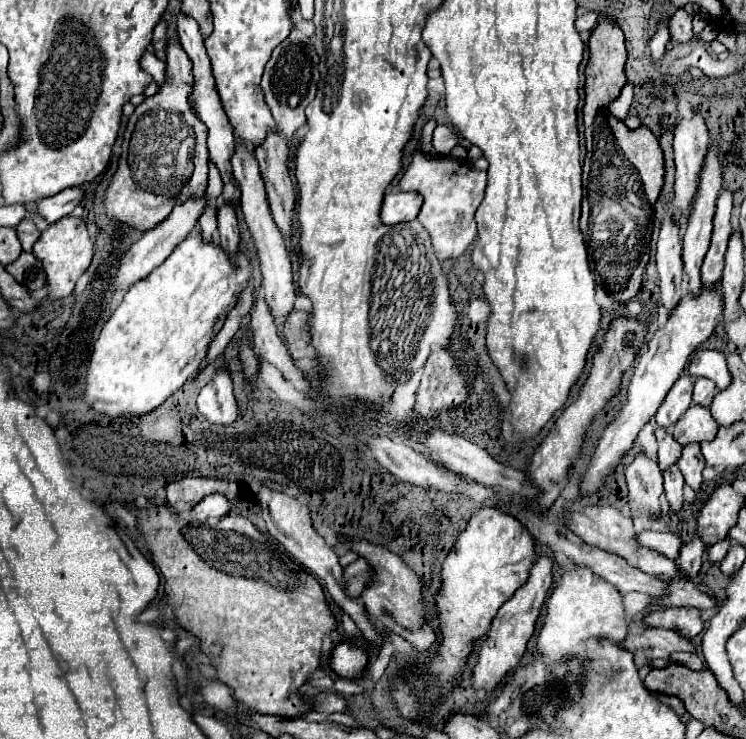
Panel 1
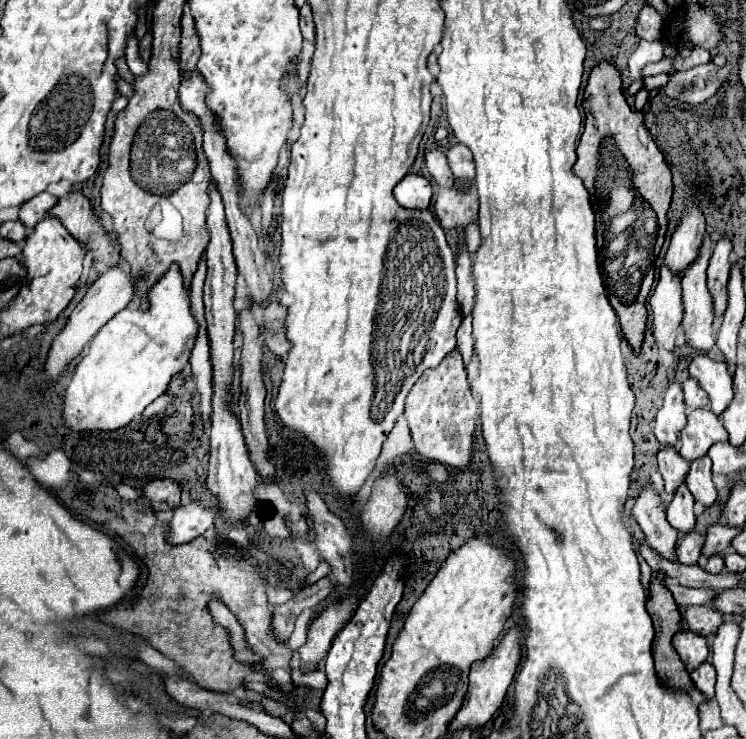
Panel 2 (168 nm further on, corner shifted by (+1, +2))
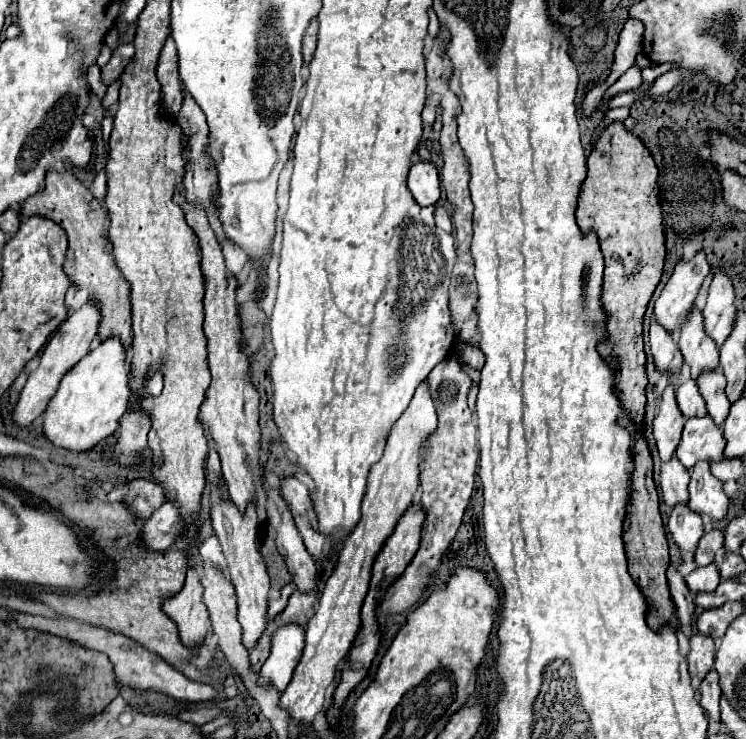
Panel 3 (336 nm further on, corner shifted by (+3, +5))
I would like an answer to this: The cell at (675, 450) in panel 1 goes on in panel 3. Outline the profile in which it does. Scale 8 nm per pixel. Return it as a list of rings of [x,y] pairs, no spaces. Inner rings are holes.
[[[676,457],[672,461],[662,463],[660,471],[660,487],[662,487],[662,497],[668,507],[676,507],[680,503],[688,503],[688,481],[690,473],[680,465]]]

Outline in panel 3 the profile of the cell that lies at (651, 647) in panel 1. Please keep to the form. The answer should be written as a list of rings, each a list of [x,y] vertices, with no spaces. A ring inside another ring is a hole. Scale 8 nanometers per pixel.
[[[696,633],[690,639],[688,663],[690,663],[690,677],[694,681],[694,687],[712,671],[712,667],[714,667],[714,653],[716,653],[716,647],[714,647],[712,637]]]

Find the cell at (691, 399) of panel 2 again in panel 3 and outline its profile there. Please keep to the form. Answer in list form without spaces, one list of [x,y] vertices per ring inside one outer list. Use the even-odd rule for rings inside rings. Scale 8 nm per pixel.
[[[692,379],[676,389],[676,401],[678,401],[678,407],[680,407],[680,411],[682,411],[682,415],[686,419],[690,419],[690,417],[704,417],[706,415],[704,399],[698,393],[696,381],[692,381]]]

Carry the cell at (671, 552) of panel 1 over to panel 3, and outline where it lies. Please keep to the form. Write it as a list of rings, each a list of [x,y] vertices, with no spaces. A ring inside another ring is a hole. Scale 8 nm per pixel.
[[[710,531],[710,533],[704,533],[704,537],[700,539],[700,545],[696,549],[696,565],[698,567],[704,567],[704,565],[710,565],[714,561],[714,555],[716,551],[720,551],[724,547],[724,531]]]

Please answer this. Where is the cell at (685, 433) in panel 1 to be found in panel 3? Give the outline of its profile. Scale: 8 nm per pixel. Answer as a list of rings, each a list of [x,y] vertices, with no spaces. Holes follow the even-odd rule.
[[[694,417],[686,421],[682,441],[676,449],[676,457],[686,469],[692,469],[698,461],[722,461],[724,459],[724,435],[714,421],[706,417]]]

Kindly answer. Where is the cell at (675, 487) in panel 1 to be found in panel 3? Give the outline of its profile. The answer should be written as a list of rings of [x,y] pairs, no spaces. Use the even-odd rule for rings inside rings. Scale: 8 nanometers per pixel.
[[[688,505],[674,507],[674,511],[672,511],[670,519],[668,519],[668,529],[670,529],[672,539],[678,545],[678,549],[688,551],[688,553],[696,551],[698,541],[704,535],[702,517],[692,513],[688,509]]]

